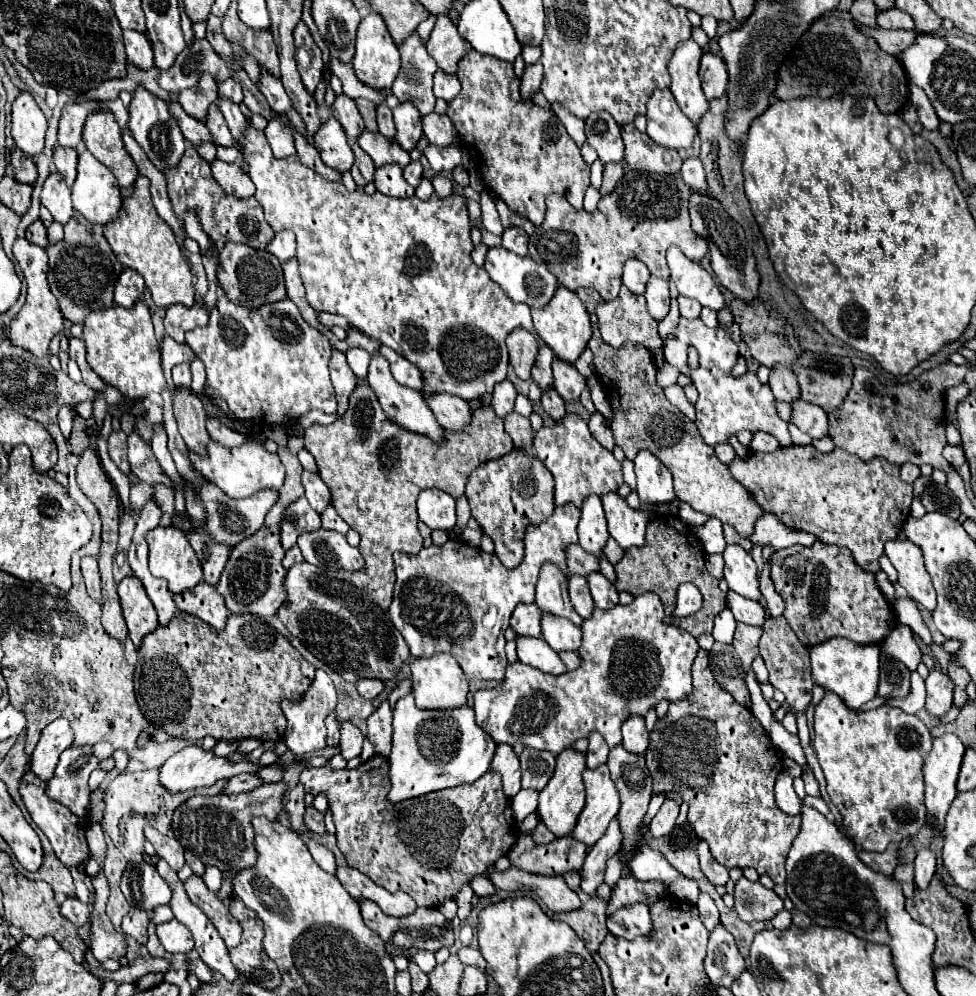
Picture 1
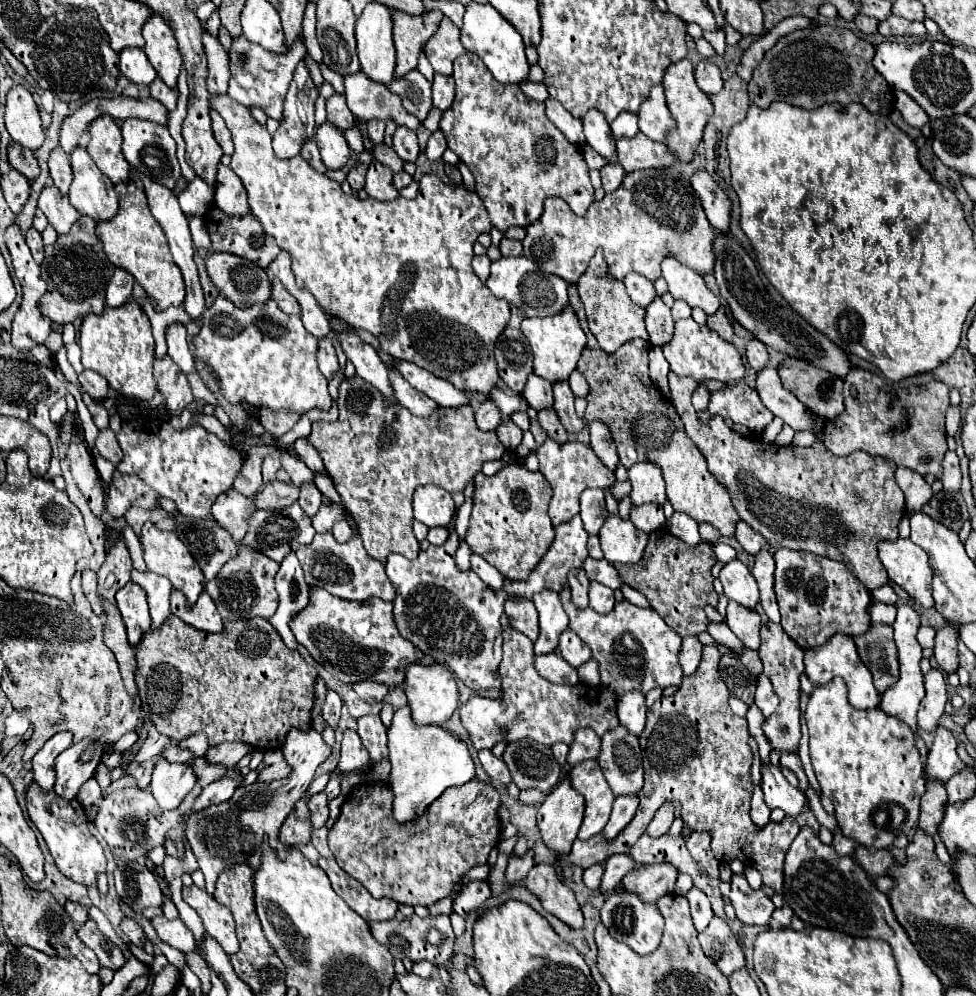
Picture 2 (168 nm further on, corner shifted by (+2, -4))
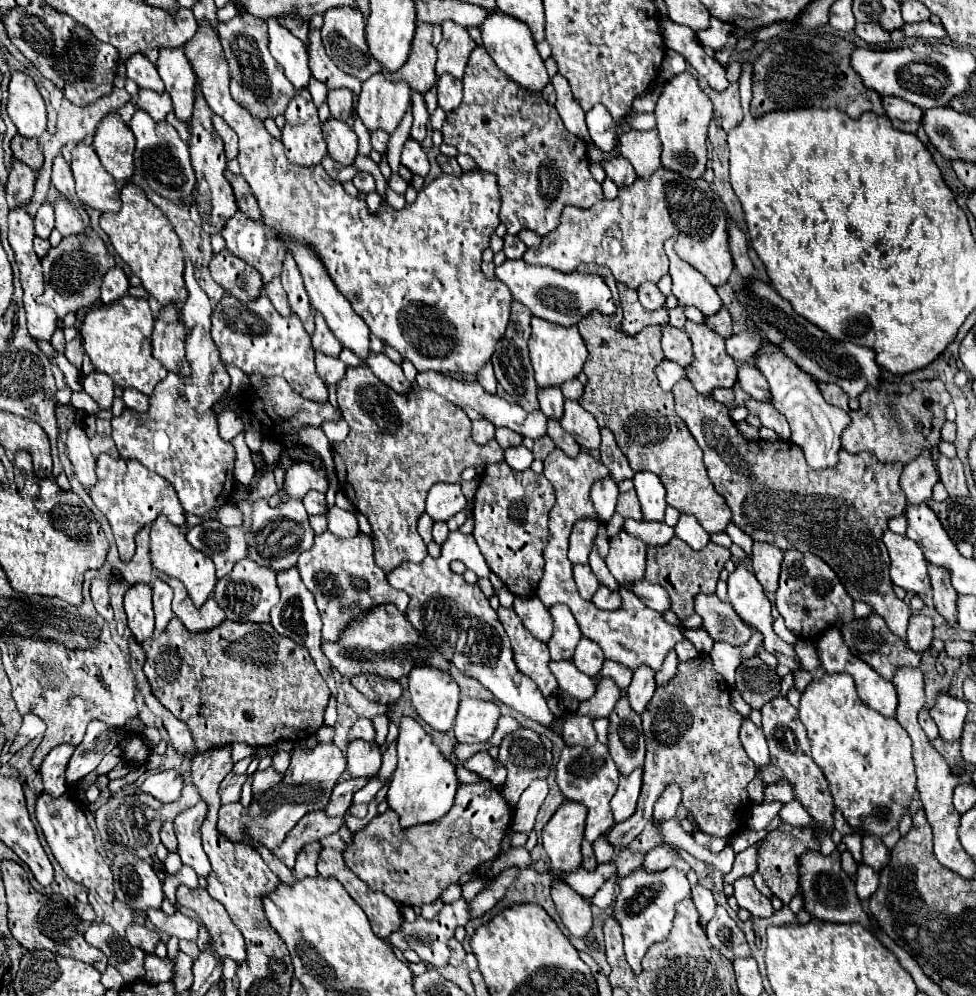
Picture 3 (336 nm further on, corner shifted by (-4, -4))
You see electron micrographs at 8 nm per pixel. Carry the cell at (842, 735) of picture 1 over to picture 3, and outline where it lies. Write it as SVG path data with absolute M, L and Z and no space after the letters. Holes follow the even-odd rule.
M822 675L814 679L800 701L800 719L808 729L814 763L822 769L824 777L830 783L830 793L834 805L842 811L844 819L852 829L860 829L874 837L884 837L892 829L898 829L900 819L916 793L916 771L912 761L912 741L904 729L900 729L896 717L884 717L864 705L856 695L856 687L850 675Z

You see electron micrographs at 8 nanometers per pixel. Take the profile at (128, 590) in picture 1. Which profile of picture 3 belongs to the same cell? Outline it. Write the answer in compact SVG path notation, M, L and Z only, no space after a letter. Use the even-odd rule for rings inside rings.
M146 583L132 585L124 595L124 609L128 615L128 627L138 643L152 637L154 613L152 613L152 589Z

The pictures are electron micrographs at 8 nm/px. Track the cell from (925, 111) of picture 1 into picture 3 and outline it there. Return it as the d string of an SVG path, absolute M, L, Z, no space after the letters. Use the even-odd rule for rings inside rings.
M884 97L884 109L886 109L890 119L922 123L924 111L912 103L908 103L908 101L902 101L900 97Z

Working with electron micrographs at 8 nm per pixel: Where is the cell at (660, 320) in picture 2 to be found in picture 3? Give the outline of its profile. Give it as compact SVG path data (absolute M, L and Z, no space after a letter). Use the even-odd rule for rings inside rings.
M672 325L662 327L662 351L666 359L672 359L682 367L692 361L692 341L682 329L672 329Z

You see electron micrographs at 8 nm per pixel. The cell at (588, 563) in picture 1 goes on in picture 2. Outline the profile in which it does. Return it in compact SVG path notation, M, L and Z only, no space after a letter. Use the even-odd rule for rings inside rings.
M588 557L584 561L584 571L588 575L590 581L598 581L610 589L620 589L624 585L620 573L616 571L616 567L612 563L608 563L606 559L592 559Z

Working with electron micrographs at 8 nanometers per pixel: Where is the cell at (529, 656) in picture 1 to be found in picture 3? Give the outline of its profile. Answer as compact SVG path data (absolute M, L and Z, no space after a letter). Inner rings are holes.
M550 661L548 667L564 693L572 695L578 701L586 701L594 695L596 681L592 677L584 677L584 673L580 673L572 661Z

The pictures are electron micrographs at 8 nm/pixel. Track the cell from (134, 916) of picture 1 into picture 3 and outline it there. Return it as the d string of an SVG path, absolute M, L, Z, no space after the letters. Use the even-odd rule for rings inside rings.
M132 923L126 929L126 939L130 941L132 947L138 947L138 949L142 949L146 953L154 953L154 947L160 941L160 935L158 935L158 931L150 929L146 925Z

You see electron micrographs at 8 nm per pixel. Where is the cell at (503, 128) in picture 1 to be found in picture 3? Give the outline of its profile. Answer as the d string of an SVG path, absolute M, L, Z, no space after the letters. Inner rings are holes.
M480 45L470 55L462 83L464 99L460 107L446 115L442 137L444 143L456 147L458 153L470 155L480 171L488 171L498 177L498 189L502 197L500 223L506 225L510 235L518 235L522 229L532 229L544 237L546 233L558 227L562 207L574 205L588 209L596 201L602 201L600 183L590 175L588 169L586 145L580 139L576 139L576 135L568 133L568 129L564 129L556 107L550 105L542 97L542 93L532 93L510 81L504 73L500 73L492 57Z

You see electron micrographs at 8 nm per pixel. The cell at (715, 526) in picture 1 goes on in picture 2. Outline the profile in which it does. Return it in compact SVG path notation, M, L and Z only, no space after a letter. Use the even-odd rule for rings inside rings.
M716 543L716 545L714 545L714 551L716 551L718 561L728 563L728 561L736 559L736 551L734 551L730 545L726 545L726 543Z

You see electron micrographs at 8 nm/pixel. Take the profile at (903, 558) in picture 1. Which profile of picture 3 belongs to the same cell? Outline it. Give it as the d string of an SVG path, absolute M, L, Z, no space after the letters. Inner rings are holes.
M886 531L884 545L890 553L890 577L894 585L910 593L932 589L928 577L928 561L922 549L912 539Z

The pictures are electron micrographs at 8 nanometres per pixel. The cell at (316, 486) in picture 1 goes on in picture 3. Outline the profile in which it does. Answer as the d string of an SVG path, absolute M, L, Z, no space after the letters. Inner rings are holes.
M308 491L308 493L304 495L302 503L304 503L304 507L306 507L306 511L308 511L310 515L322 515L322 513L326 511L324 493L320 493L320 491Z

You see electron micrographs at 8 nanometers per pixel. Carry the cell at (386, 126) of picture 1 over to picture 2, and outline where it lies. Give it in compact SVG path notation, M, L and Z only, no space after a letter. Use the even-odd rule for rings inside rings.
M370 121L368 123L368 137L374 145L382 145L382 139L384 139L384 121Z

